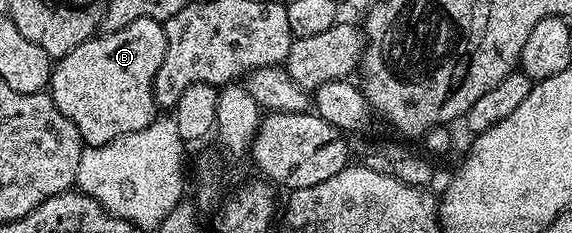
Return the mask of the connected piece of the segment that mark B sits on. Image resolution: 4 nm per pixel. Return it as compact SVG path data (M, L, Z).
M143 17L113 33L101 32L55 62L52 102L78 127L85 146L105 145L130 131L142 131L158 116L152 83L165 55L164 27L154 19Z

